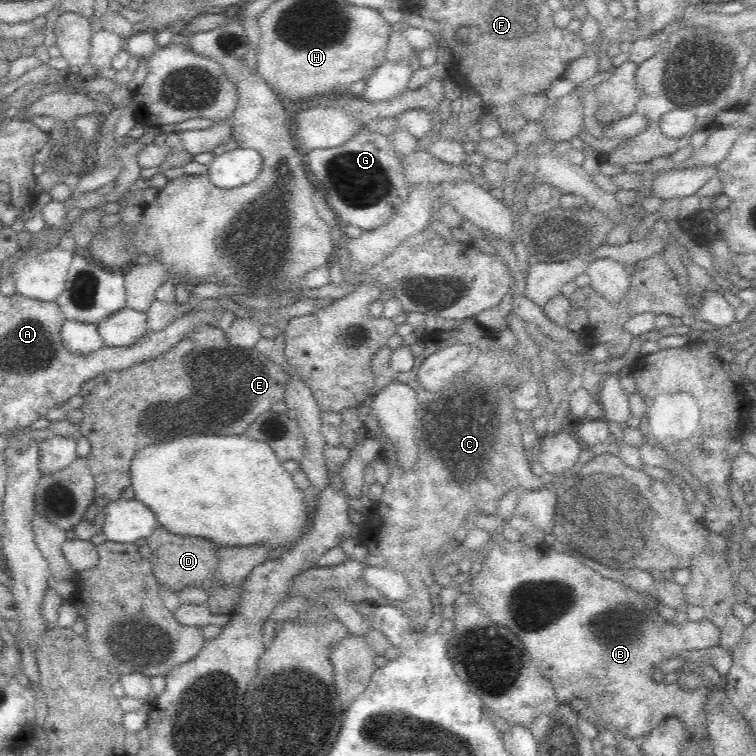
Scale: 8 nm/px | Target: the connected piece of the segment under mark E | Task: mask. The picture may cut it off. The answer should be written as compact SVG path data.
M202 325L162 356L133 364L124 370L100 373L94 379L95 387L92 392L83 397L80 407L83 416L78 422L79 434L85 436L91 444L91 450L86 457L90 472L95 479L93 504L99 510L104 510L111 500L134 499L130 464L134 454L144 446L166 442L176 436L212 434L218 432L222 424L232 426L230 430L226 430L228 434L245 432L257 416L262 412L270 411L270 406L274 402L278 400L284 402L289 380L289 371L282 365L276 365L268 357L258 354L255 348L231 346L225 332L220 328Z

